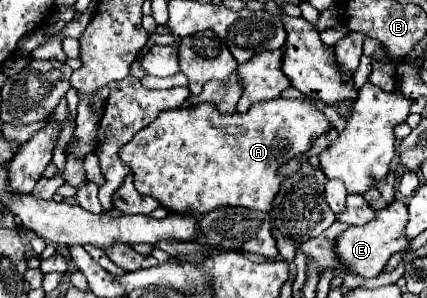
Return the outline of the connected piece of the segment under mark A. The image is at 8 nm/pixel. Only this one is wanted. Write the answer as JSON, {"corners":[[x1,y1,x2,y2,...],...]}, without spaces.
{"corners":[[272,99,272,101,266,101,266,103,254,103,254,107,248,111,248,113,232,113,232,115,220,115,210,103,202,103,198,107,190,107,190,109,170,109,170,111,162,111,158,115,158,119,154,123,150,123,148,127,144,127,140,133,134,135,134,139,124,145,120,149,120,159,132,169,132,175,134,175,134,185,138,189,140,195,150,195,154,197,162,207,166,207,170,213,182,213,182,215,190,215,192,211,196,213,210,213,214,209,220,209,220,207,246,207,246,209,256,209,256,211,264,211,268,213,272,209,272,201,274,201,274,195,278,193,280,189,280,179,276,175,276,169,290,157,298,155,298,153,304,153,310,149,310,141,316,137,316,135,322,135,326,129,330,127,330,121,318,111,314,109,308,101,302,101,302,99]]}

